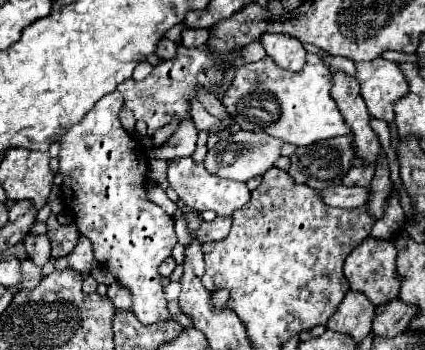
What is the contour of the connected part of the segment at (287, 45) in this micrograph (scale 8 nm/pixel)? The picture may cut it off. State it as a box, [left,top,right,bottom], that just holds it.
[261,33,305,71]

